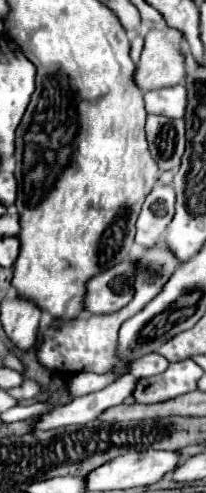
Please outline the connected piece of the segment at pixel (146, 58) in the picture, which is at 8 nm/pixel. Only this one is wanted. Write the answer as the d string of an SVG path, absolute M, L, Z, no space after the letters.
M150 29L146 33L144 51L136 65L136 85L142 91L162 89L184 83L184 37L178 29Z

